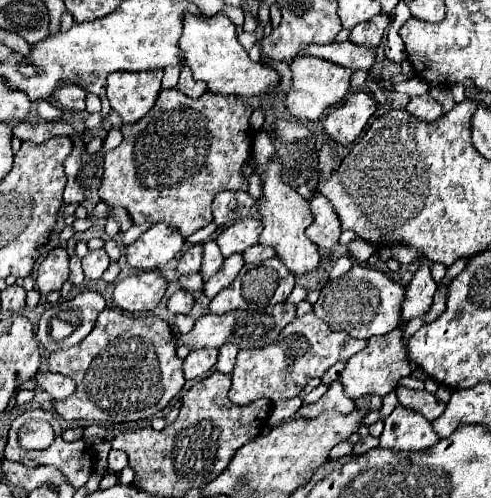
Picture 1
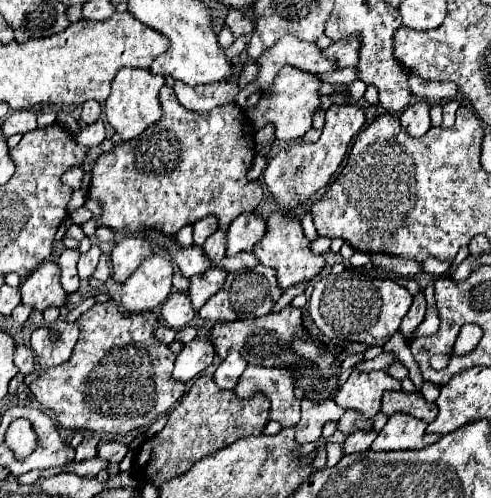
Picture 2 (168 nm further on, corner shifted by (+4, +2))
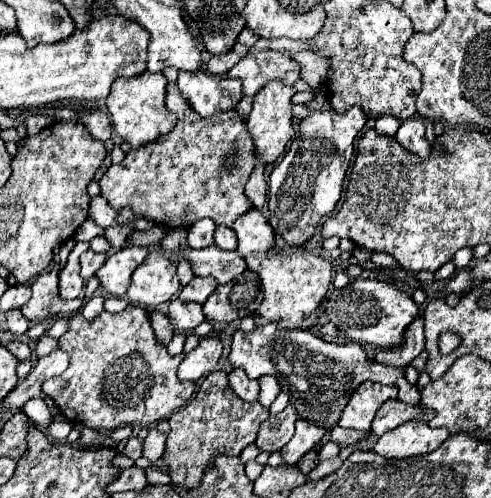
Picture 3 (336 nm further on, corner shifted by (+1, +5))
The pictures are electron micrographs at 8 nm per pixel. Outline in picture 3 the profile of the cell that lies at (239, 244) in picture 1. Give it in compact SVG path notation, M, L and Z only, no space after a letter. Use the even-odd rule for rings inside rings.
M252 208L246 214L242 214L234 222L234 230L238 236L236 252L242 258L250 254L266 254L274 246L274 232L266 216L258 208Z

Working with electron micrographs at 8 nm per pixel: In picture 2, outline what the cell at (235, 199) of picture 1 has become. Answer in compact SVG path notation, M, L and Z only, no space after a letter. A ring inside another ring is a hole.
M203 217L193 225L193 243L203 245L205 239L217 231L217 219L215 217Z

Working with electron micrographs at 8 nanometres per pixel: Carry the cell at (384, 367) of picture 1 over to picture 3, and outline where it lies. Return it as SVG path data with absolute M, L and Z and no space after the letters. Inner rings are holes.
M362 382L354 390L346 408L342 410L338 424L342 428L354 428L354 430L368 432L376 410L386 400L396 398L396 394L398 394L396 386L384 386L384 384L378 384L378 382Z

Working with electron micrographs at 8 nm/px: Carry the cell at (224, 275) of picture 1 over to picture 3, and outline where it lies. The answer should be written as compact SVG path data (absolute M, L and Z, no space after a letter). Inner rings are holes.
M194 276L190 284L186 284L180 292L180 300L186 300L186 302L198 302L198 304L204 304L206 298L216 290L218 282L212 278L212 276L206 276L206 278L198 278Z

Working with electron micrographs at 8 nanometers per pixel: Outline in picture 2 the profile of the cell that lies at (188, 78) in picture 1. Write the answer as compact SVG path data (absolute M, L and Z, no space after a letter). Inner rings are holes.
M177 81L173 89L179 103L197 113L207 113L219 105L231 104L235 101L235 95L239 93L237 81L219 81L211 85L197 85L197 87L189 87Z

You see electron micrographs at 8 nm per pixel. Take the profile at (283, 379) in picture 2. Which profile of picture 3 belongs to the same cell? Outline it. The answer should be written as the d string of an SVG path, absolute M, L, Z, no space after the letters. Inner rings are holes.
M290 402L280 414L270 416L258 432L256 444L260 450L266 452L276 452L280 450L294 434L294 422L296 422L298 414L296 414L296 406Z

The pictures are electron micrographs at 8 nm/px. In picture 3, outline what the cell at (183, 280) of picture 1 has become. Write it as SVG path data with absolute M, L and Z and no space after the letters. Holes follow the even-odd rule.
M178 256L174 258L174 262L176 262L176 266L178 266L178 276L180 276L180 282L182 282L182 286L186 286L186 284L194 278L194 272L192 272L192 268L190 268L184 260L178 260Z

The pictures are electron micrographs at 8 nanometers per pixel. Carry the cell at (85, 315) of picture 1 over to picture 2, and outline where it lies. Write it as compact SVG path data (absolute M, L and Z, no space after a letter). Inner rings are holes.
M57 319L55 323L37 329L31 335L31 349L37 355L39 367L31 375L27 375L23 383L29 387L49 367L57 367L57 365L65 363L73 353L77 337L79 337L77 321L67 323L65 319Z

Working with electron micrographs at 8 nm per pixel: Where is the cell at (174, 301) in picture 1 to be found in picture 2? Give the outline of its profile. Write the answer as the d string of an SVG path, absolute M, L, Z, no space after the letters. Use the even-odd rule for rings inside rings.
M177 291L171 293L161 309L161 317L171 329L187 327L187 323L191 323L191 319L195 317L195 309L187 293L177 293Z

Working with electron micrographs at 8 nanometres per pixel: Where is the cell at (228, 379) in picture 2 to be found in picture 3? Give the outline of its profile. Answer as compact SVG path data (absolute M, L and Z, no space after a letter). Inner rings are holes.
M234 368L230 374L228 374L228 382L230 382L230 388L236 396L240 396L242 400L246 402L254 402L258 398L258 380L250 380L246 376L246 372L242 368Z

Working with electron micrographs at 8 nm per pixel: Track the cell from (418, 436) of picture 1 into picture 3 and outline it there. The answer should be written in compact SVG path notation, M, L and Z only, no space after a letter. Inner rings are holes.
M406 422L386 432L374 446L374 452L386 458L410 458L436 450L450 436L448 428L430 428L426 422Z

